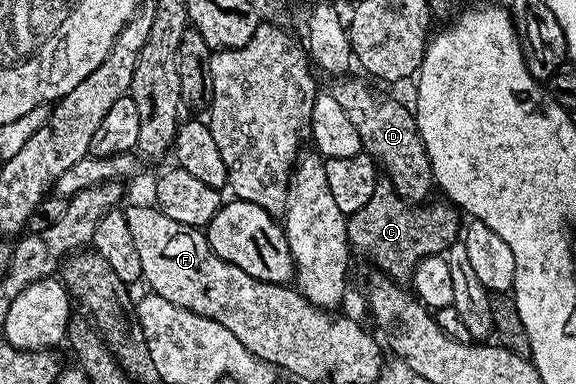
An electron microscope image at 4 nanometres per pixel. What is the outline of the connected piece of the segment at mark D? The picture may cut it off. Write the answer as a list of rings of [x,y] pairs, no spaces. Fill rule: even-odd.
[[[338,76],[328,86],[328,93],[344,108],[348,120],[352,120],[356,132],[362,141],[365,153],[374,159],[379,171],[384,175],[385,181],[393,186],[401,198],[411,204],[422,204],[431,197],[430,189],[435,189],[436,183],[432,164],[428,160],[428,152],[422,143],[418,125],[414,119],[413,109],[378,90],[369,86],[369,81],[361,82],[355,76]]]

